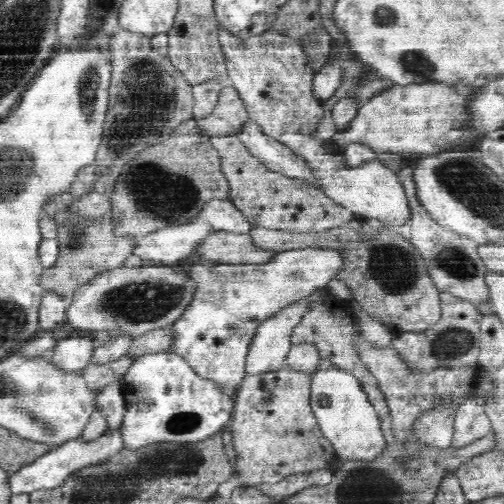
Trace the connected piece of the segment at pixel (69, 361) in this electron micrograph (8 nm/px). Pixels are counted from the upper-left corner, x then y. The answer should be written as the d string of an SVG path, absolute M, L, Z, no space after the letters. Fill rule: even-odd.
M76 330L66 338L59 339L49 356L66 371L82 371L92 363L94 351L94 334Z

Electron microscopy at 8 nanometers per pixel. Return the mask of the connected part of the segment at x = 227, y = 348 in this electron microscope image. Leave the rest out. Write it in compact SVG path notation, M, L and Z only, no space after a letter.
M298 250L285 252L280 251L280 254L276 256L276 259L272 259L272 262L268 262L268 264L220 264L216 265L213 269L209 269L208 267L199 264L191 265L189 270L191 272L192 279L199 284L199 289L194 295L194 302L191 308L188 308L188 312L186 312L182 318L178 319L173 324L173 329L175 330L175 341L172 346L176 349L176 352L179 352L182 356L184 356L184 358L192 365L192 368L195 368L196 373L198 373L200 377L216 382L220 385L220 388L222 388L223 394L232 396L238 388L238 385L242 383L242 380L244 380L246 376L246 352L249 350L249 344L252 340L252 336L254 336L254 330L257 323L262 322L264 318L268 318L268 316L276 313L278 310L281 310L284 306L305 298L305 296L308 296L312 290L326 287L333 279L333 275L337 271L341 271L342 264L342 259L339 258L339 255L336 252L324 250Z

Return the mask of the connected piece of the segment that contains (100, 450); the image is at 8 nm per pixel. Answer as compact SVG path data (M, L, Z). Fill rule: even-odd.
M114 426L114 428L108 427L108 430L104 430L98 438L92 438L92 440L86 440L84 438L69 440L66 444L59 446L57 449L48 450L44 456L37 458L34 462L14 472L9 480L12 492L16 495L24 492L31 493L32 490L38 488L54 488L70 472L74 472L74 470L78 470L82 466L88 466L88 464L102 462L104 458L116 454L116 451L125 446L123 440L121 426Z

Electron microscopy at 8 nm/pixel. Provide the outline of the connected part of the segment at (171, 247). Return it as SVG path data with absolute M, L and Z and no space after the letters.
M224 196L224 198L210 198L208 202L204 202L200 212L196 216L192 216L188 222L168 225L141 236L138 240L139 246L136 246L134 255L140 257L140 259L151 260L157 265L175 265L178 260L196 253L200 246L204 244L204 240L212 238L214 233L218 231L244 235L252 227L244 213L228 196Z

